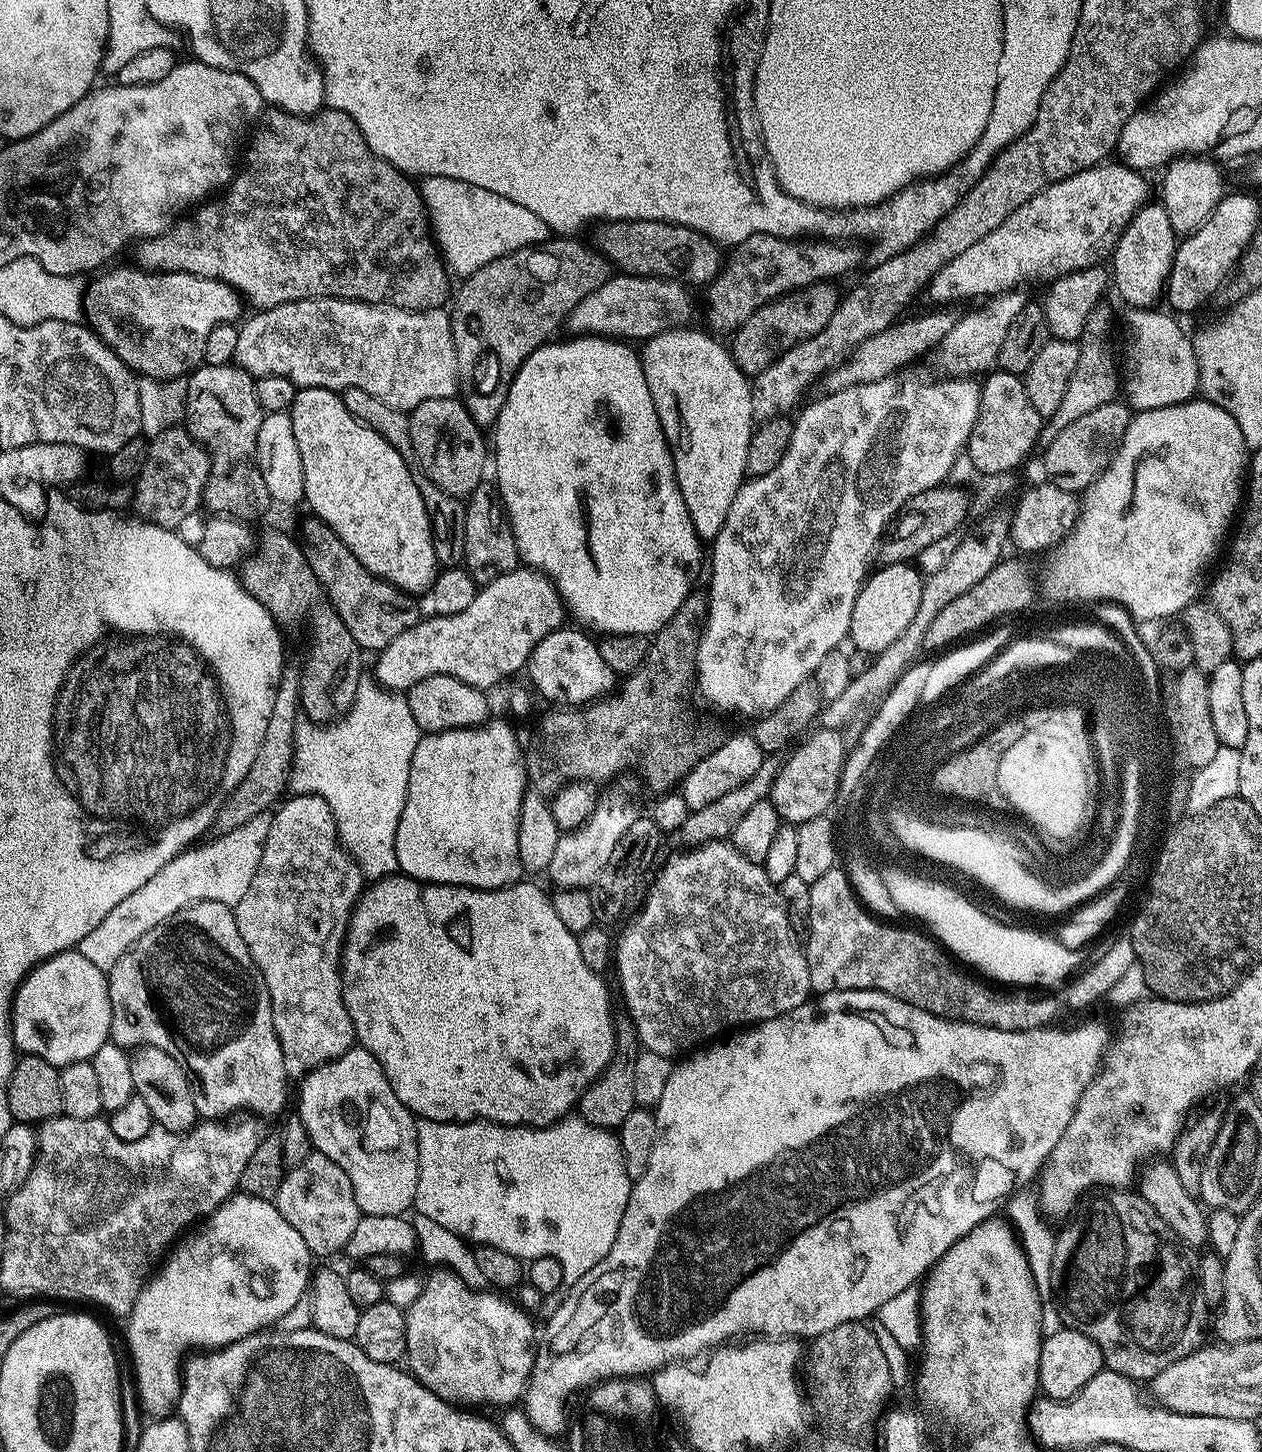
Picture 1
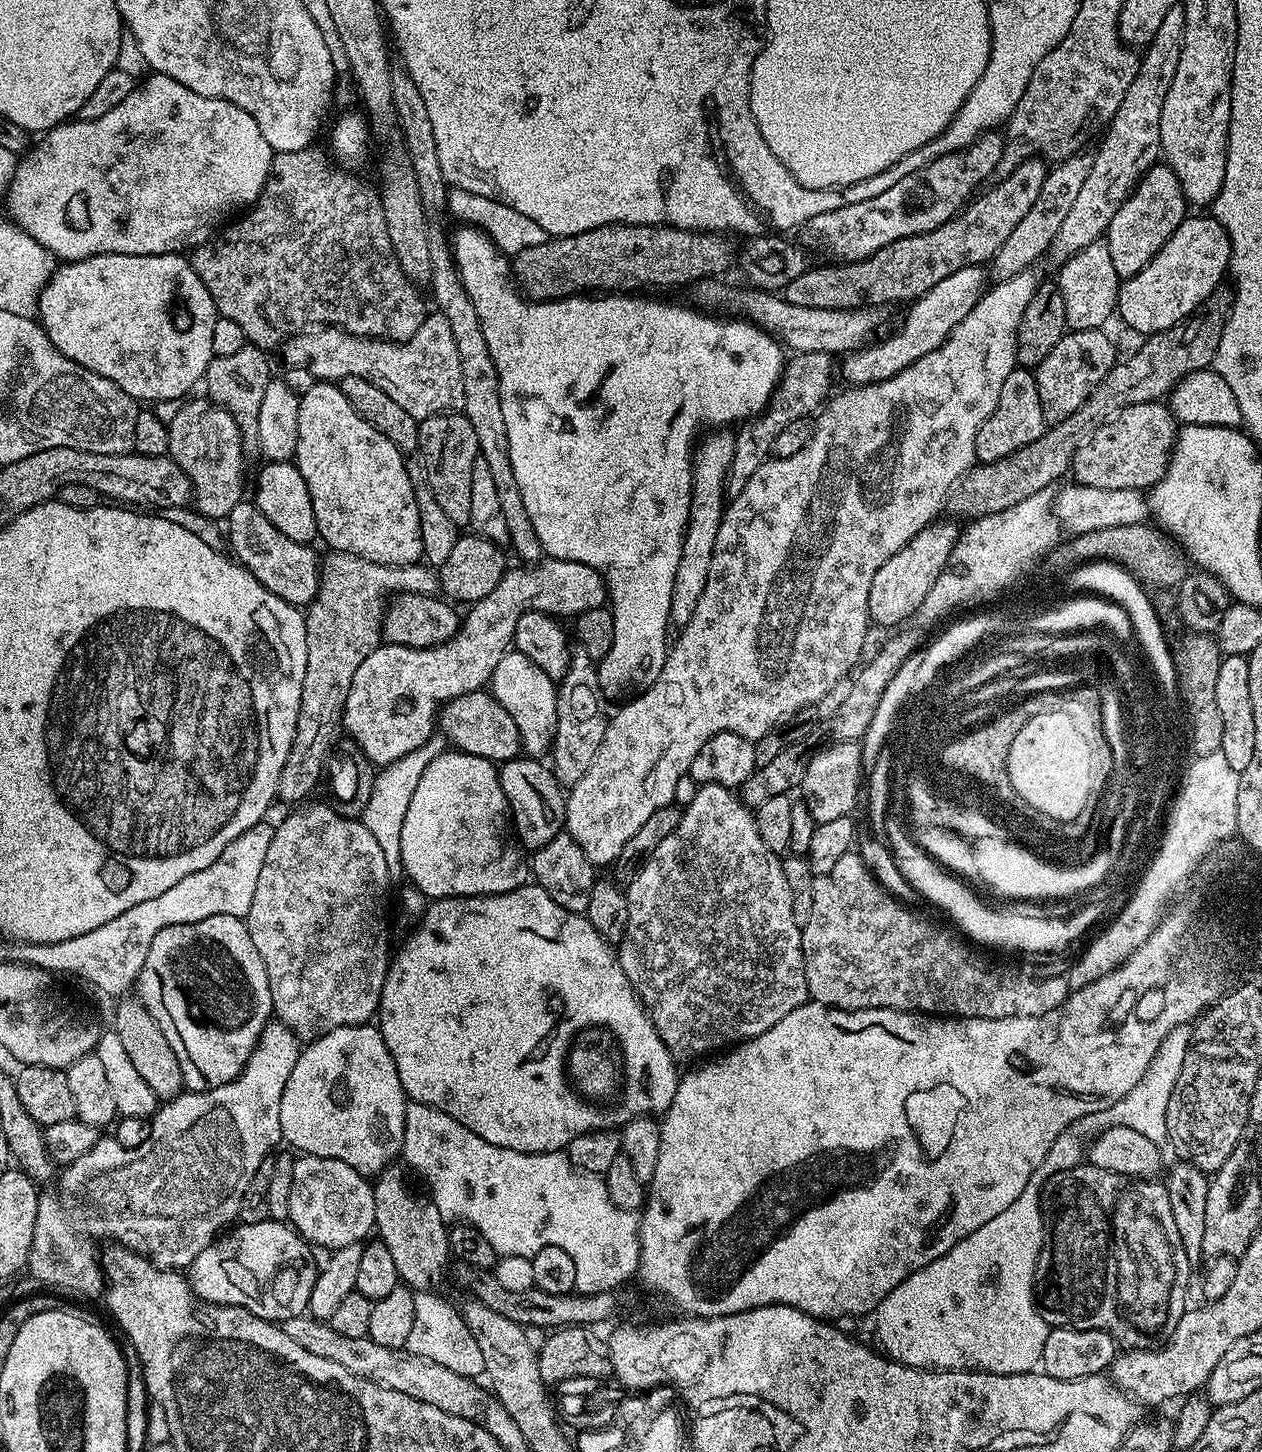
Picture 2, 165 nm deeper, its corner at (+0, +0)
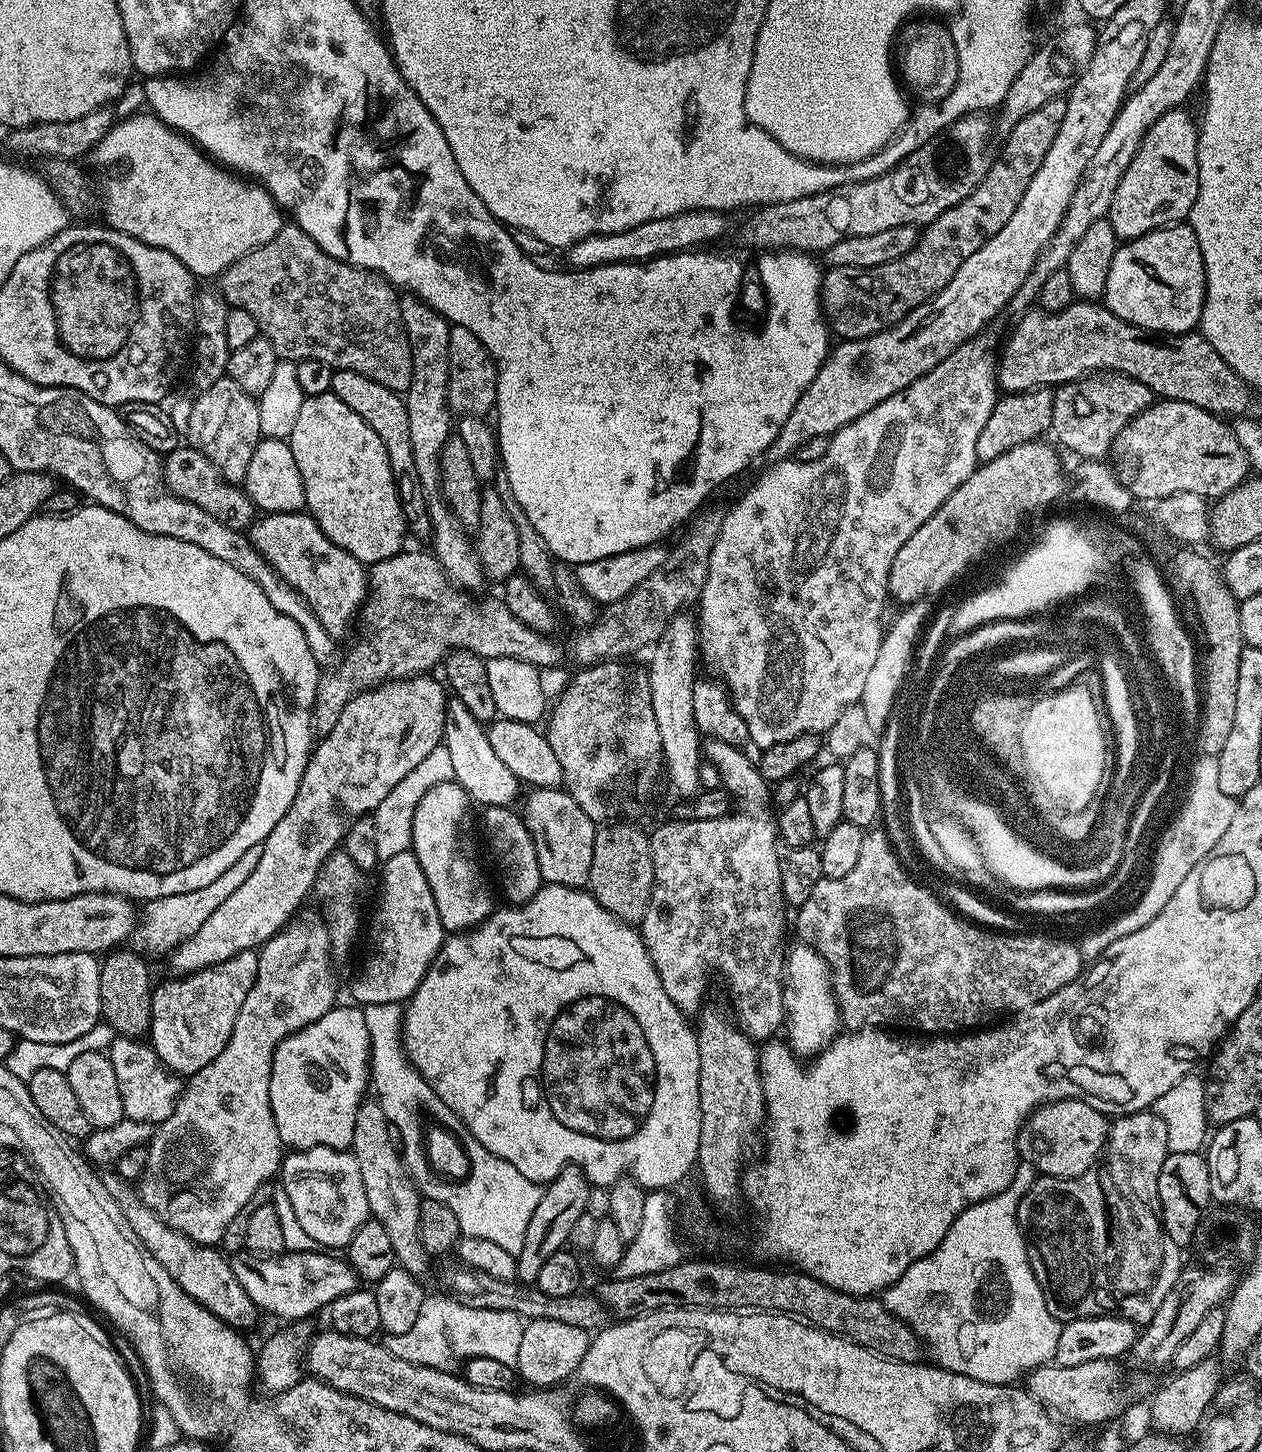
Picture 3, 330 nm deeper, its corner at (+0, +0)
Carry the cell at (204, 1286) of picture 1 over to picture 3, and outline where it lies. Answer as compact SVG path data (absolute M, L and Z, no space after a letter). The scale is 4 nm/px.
M244 1250L241 1256L232 1256L230 1263L238 1282L242 1282L242 1290L250 1294L250 1298L256 1303L256 1307L265 1313L273 1312L281 1316L284 1322L304 1322L316 1311L327 1309L342 1294L350 1294L358 1287L356 1271L348 1265L347 1259L340 1254L329 1254L324 1250L312 1250L316 1252L291 1252L285 1251L279 1256L262 1256L257 1258L253 1253Z

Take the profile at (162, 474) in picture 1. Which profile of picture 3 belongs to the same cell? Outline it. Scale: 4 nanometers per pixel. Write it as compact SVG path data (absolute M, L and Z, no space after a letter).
M225 374L218 378L209 388L203 389L193 399L193 410L190 415L190 426L186 433L186 440L191 447L198 449L206 458L210 458L212 465L232 484L240 484L246 478L246 469L250 466L250 457L261 440L258 426L257 397L246 394Z

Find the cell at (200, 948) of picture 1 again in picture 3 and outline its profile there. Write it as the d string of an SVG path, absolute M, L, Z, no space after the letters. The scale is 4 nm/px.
M250 951L155 985L150 1043L171 1072L187 1078L202 1070L202 1066L210 1066L210 1062L222 1054L226 1042L230 1042L234 1018L238 1018L238 1010L242 1010L242 1002L246 1002L246 994L250 994L250 986L254 986L257 974L258 955Z

